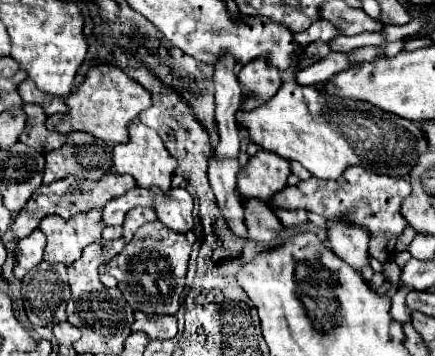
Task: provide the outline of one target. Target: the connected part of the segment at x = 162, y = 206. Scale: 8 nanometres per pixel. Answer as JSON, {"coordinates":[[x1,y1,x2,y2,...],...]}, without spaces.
{"coordinates":[[135,187,127,191,123,197,117,197,103,207,103,215,101,215,103,225,105,227,122,225,125,213,137,205,155,209,157,219,173,231,185,233,193,229,193,197,181,187,171,189,169,193]]}

